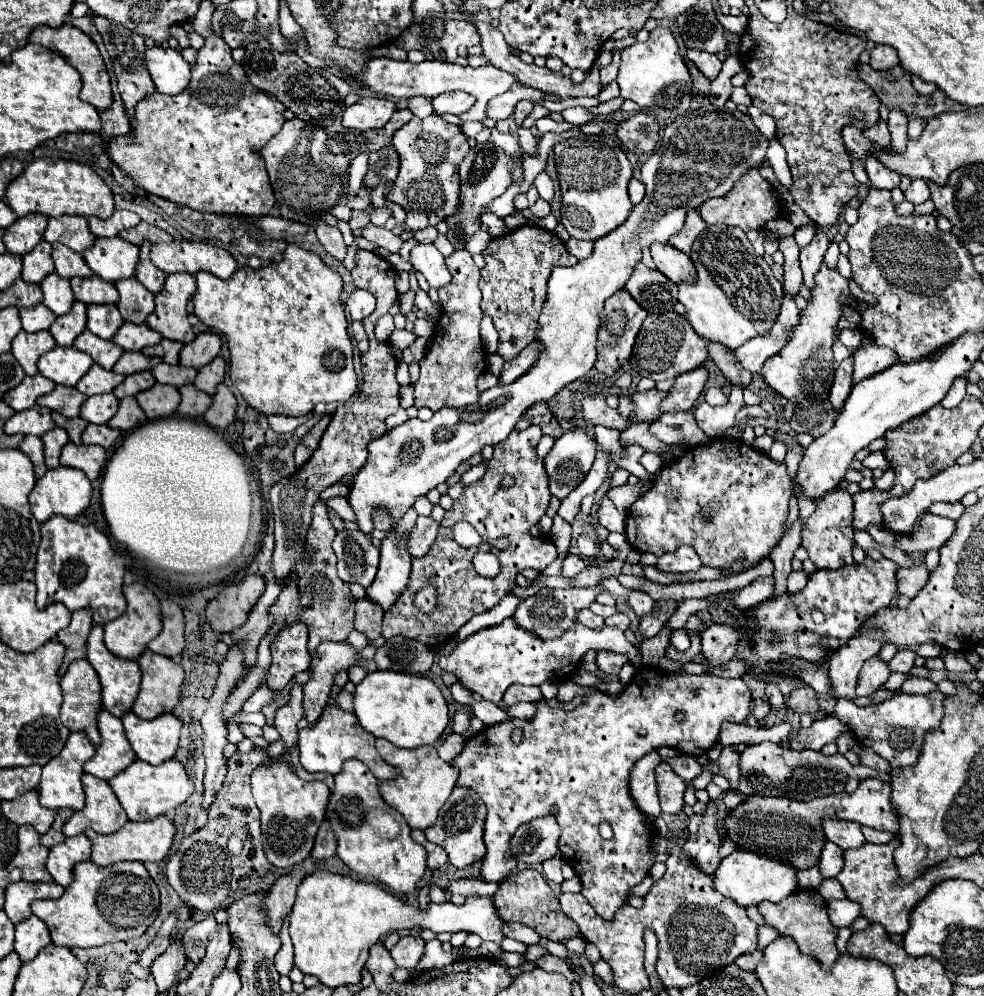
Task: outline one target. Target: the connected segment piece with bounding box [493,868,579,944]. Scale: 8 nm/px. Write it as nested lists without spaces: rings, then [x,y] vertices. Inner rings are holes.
[[[525,868],[507,876],[507,880],[499,884],[499,890],[495,892],[493,900],[495,900],[495,906],[499,908],[499,916],[503,916],[505,922],[521,922],[525,926],[531,926],[543,938],[563,944],[565,940],[579,936],[579,926],[563,914],[563,910],[559,908],[559,900],[553,894],[551,886],[533,868]]]

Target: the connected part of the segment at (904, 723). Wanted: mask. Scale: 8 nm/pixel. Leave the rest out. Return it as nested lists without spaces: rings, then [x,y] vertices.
[[[933,690],[929,694],[895,694],[893,698],[881,704],[871,704],[865,708],[855,706],[851,700],[839,698],[833,716],[847,724],[847,728],[853,730],[853,734],[863,746],[873,748],[893,768],[901,768],[915,764],[921,752],[925,732],[939,726],[943,718],[943,698],[945,696],[939,690]]]

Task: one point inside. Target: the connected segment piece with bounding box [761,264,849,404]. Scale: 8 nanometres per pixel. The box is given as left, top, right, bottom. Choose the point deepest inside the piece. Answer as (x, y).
(804, 367)

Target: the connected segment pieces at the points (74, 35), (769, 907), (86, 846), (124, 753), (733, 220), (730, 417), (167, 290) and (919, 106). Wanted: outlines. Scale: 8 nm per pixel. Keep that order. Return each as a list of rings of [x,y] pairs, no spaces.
[[[63,24],[61,28],[49,28],[49,26],[39,26],[31,32],[29,36],[29,42],[35,42],[35,44],[41,44],[45,46],[47,50],[53,50],[57,54],[61,54],[73,68],[79,70],[81,74],[81,80],[83,80],[83,88],[81,88],[81,100],[93,104],[99,112],[103,110],[109,110],[111,104],[113,104],[113,96],[111,96],[111,82],[109,82],[109,74],[107,74],[107,68],[105,68],[105,62],[95,46],[95,42],[85,34],[81,32],[79,28],[71,26],[71,24]]]
[[[795,890],[791,896],[787,896],[783,902],[761,902],[759,912],[765,916],[765,924],[775,926],[781,936],[793,936],[799,950],[803,954],[813,954],[823,968],[831,968],[837,958],[839,950],[835,946],[837,940],[837,928],[831,924],[827,914],[827,902],[817,890]]]
[[[85,834],[67,838],[63,844],[49,850],[47,870],[53,880],[67,888],[73,882],[73,868],[81,860],[91,860],[91,840]]]
[[[101,710],[99,714],[99,732],[101,744],[93,760],[87,762],[83,770],[101,780],[111,780],[135,760],[135,752],[125,736],[121,718],[111,716],[111,712],[107,710]]]
[[[755,170],[755,172],[747,172],[747,176],[743,176],[743,180],[739,184],[735,184],[735,192],[729,192],[727,196],[703,202],[703,206],[699,208],[699,214],[703,216],[703,220],[707,224],[739,226],[743,232],[749,232],[749,230],[761,230],[769,220],[779,218],[781,208],[783,208],[783,204],[781,204],[777,192],[771,188],[771,184],[767,180],[761,178],[759,170]]]
[[[731,386],[729,404],[725,406],[709,406],[707,402],[699,402],[695,408],[697,426],[709,436],[719,438],[723,436],[735,422],[737,410],[744,406],[743,391],[739,386]]]
[[[169,274],[163,290],[155,296],[155,310],[147,318],[147,326],[161,332],[167,340],[191,342],[195,332],[187,320],[187,302],[195,294],[197,284],[191,274]]]
[[[859,64],[859,66],[857,66],[857,76],[875,90],[875,94],[881,98],[881,102],[883,102],[887,108],[901,108],[901,110],[907,112],[909,118],[911,118],[911,116],[919,116],[919,118],[927,120],[927,118],[937,116],[937,114],[943,114],[943,112],[957,112],[957,110],[967,108],[967,106],[963,106],[963,104],[959,104],[959,102],[955,102],[955,100],[953,100],[953,104],[951,104],[951,98],[949,98],[949,96],[943,96],[943,92],[939,92],[939,90],[935,90],[931,96],[921,96],[921,94],[917,94],[915,88],[911,86],[911,76],[907,76],[907,72],[903,72],[903,68],[899,68],[899,66],[895,66],[895,68],[891,68],[891,70],[881,70],[881,72],[877,72],[877,70],[873,70],[869,64]]]

